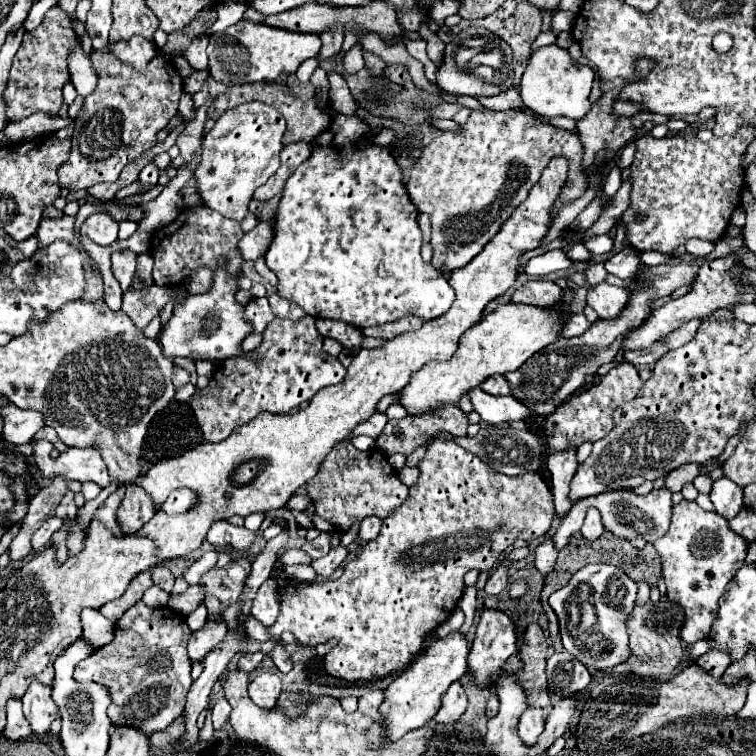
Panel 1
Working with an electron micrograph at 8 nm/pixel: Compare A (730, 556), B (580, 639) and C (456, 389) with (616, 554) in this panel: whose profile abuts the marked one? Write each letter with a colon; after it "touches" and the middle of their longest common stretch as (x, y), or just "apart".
A: touches (658, 557)
B: touches (565, 585)
C: apart

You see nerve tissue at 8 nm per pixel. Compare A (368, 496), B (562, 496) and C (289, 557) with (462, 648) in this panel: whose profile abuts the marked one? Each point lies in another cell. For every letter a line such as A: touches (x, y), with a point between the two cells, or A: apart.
A: apart
B: apart
C: apart

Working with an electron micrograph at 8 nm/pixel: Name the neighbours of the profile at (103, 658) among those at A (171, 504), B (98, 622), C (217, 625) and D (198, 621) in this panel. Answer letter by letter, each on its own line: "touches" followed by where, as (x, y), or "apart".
A: apart
B: touches (109, 641)
C: touches (187, 647)
D: touches (187, 624)

